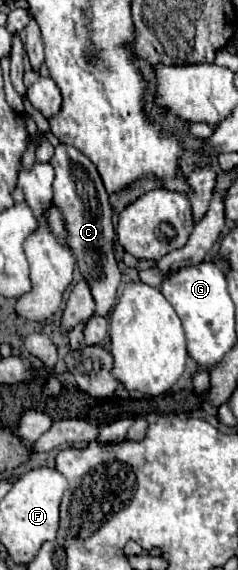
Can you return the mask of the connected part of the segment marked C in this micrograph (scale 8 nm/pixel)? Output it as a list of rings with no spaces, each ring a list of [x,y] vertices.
[[[60,144],[50,164],[56,170],[54,204],[64,216],[68,246],[74,252],[78,270],[92,292],[96,314],[102,314],[105,317],[116,302],[116,292],[120,286],[120,270],[114,260],[116,234],[114,234],[114,224],[112,224],[112,206],[108,202],[106,188],[102,186],[102,180],[98,172],[94,170],[94,164],[82,152],[74,150],[74,146]]]

